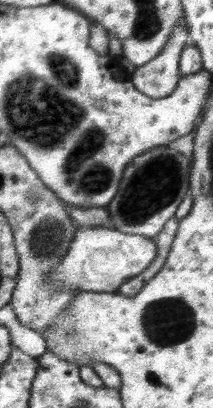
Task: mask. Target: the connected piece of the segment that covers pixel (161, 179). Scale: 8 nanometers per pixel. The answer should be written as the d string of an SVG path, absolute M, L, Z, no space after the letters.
M160 146L150 148L144 152L145 156L139 155L129 163L129 168L124 170L125 180L121 179L121 196L117 196L117 200L113 200L113 208L106 208L108 218L111 219L110 229L116 229L121 233L135 234L155 239L162 231L165 224L173 219L173 214L177 210L177 206L181 204L181 200L187 194L187 188L190 188L190 170L189 158L181 156L179 152L169 150L168 146Z

